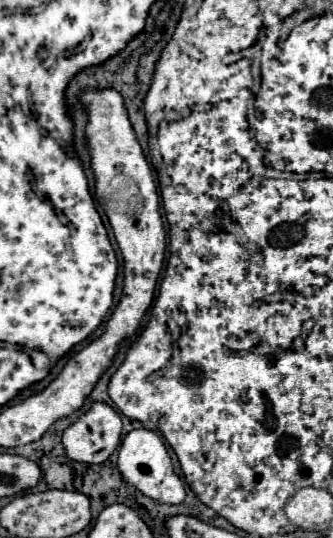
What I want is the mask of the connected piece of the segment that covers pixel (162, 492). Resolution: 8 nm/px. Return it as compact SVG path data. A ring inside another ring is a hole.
M134 429L122 439L116 465L118 465L118 471L122 473L122 477L136 489L142 489L142 493L146 493L146 497L156 497L160 503L182 503L186 497L184 483L174 473L172 459L166 451L166 445L158 437L158 433L154 433L150 429Z

